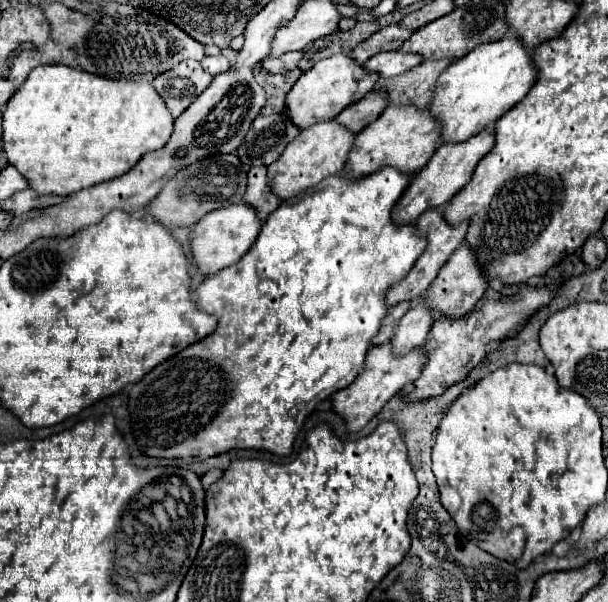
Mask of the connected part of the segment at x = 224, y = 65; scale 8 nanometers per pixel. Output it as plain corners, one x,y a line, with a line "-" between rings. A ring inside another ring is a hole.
220,55
220,57
206,57
202,59
202,67
212,73
212,75
218,75
218,73
226,73
226,69
230,69
230,61

